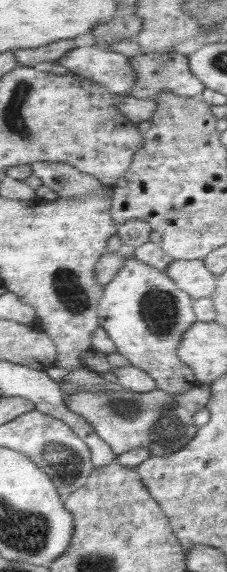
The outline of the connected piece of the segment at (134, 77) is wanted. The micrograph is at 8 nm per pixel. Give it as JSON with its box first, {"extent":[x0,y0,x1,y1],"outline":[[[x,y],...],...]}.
{"extent":[55,45,138,95],"outline":[[[102,45],[75,47],[55,64],[63,65],[73,74],[100,84],[113,93],[128,95],[129,89],[133,89],[138,81],[138,74],[129,64],[129,58]]]}

